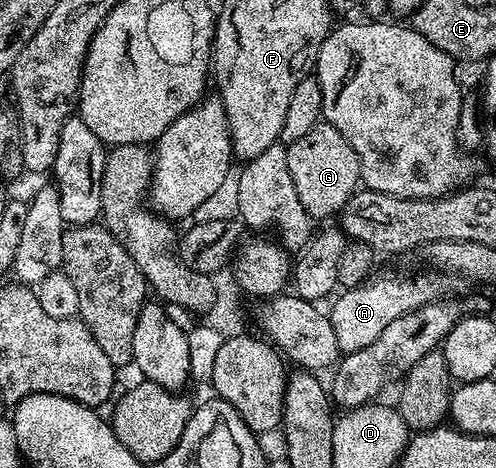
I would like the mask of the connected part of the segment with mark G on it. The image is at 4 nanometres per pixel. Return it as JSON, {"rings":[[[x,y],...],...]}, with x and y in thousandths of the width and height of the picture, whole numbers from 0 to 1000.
{"rings":[[[655,256],[607,288],[589,310],[577,312],[579,338],[583,340],[583,374],[591,374],[591,400],[599,400],[599,417],[607,425],[607,442],[629,468],[643,464],[667,464],[690,455],[700,429],[726,402],[728,380],[724,374],[724,342],[720,323],[671,271]]]}

